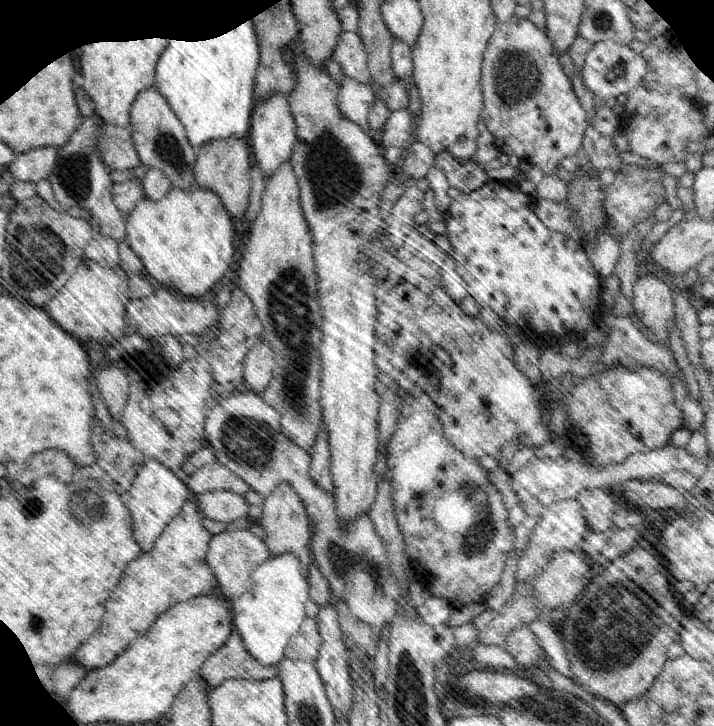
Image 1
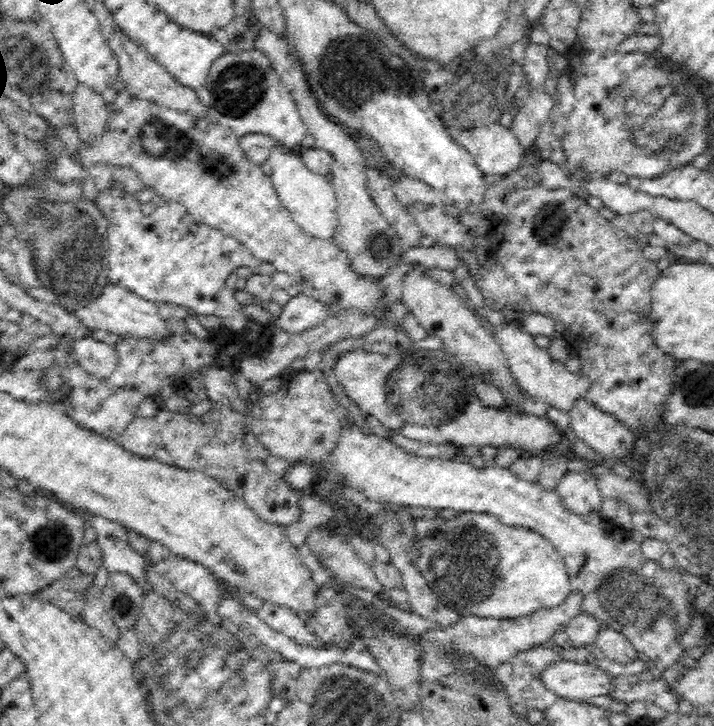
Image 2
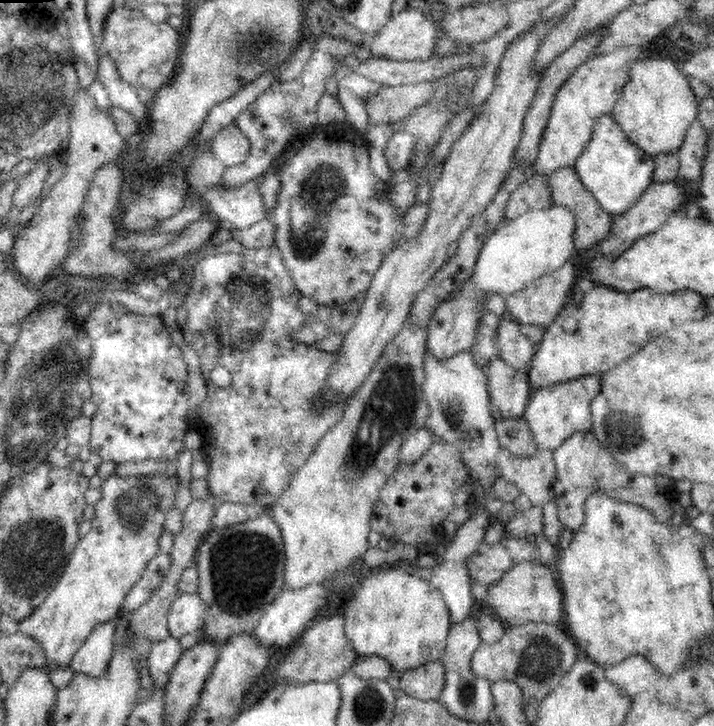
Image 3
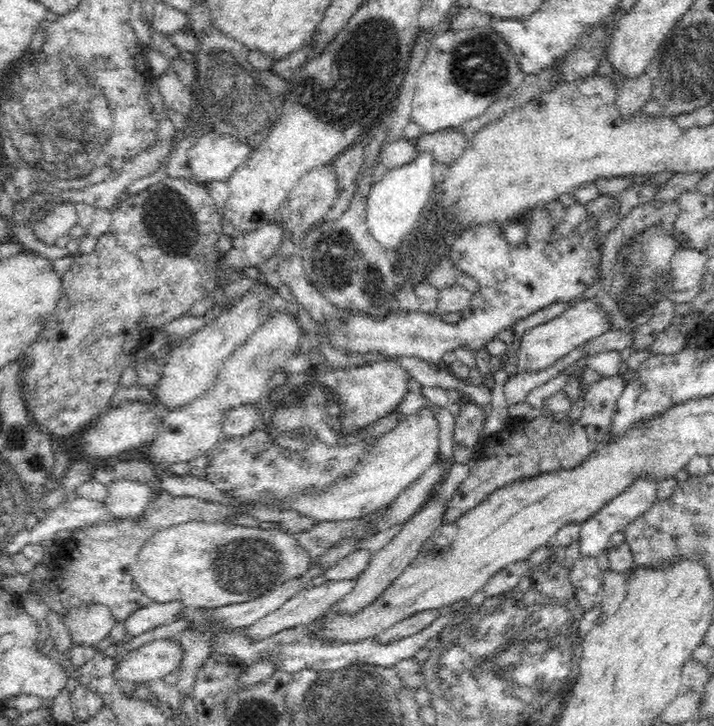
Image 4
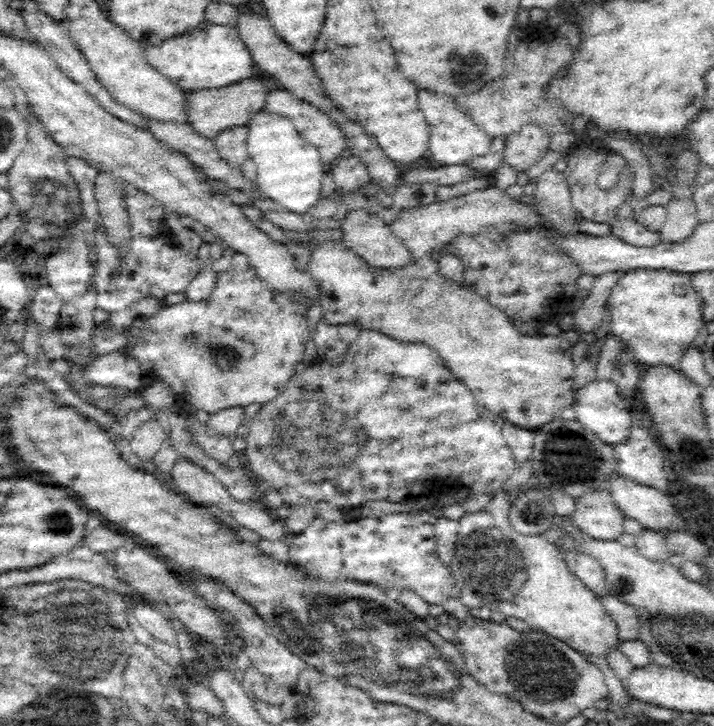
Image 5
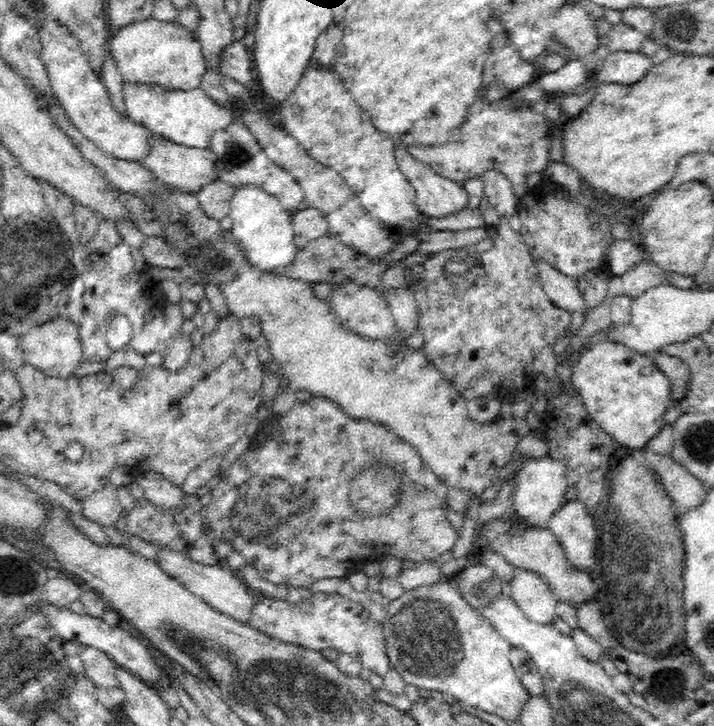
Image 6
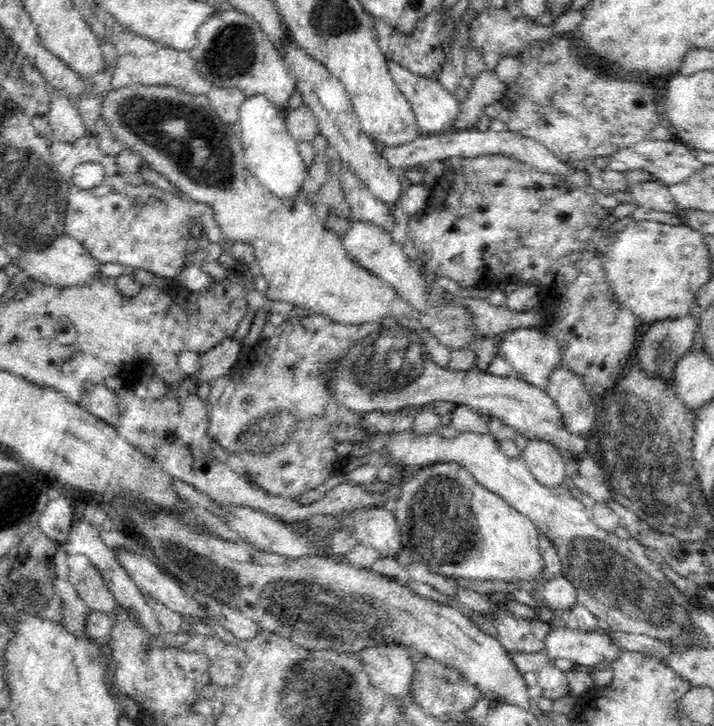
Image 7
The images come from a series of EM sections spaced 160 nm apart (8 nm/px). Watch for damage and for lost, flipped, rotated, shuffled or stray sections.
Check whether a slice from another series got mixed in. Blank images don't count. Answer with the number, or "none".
none

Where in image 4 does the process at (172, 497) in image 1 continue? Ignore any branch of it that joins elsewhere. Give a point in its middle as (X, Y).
(215, 158)

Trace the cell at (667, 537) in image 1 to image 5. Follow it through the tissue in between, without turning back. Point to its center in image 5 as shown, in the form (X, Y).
(35, 523)

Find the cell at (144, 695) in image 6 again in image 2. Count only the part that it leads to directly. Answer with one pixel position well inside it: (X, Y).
(112, 539)

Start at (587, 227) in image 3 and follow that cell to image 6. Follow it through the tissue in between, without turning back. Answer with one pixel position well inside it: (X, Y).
(187, 169)

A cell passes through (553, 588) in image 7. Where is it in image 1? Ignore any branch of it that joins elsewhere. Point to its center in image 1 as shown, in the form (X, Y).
(403, 15)

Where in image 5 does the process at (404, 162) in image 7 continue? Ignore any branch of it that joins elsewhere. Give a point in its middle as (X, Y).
(627, 229)

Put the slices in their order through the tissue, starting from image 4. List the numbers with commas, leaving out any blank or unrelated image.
4, 2, 7, 6, 5, 3, 1

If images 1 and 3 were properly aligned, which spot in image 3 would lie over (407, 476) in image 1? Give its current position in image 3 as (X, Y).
(342, 275)

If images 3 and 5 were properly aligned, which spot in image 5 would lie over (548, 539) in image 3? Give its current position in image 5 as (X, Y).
(568, 155)

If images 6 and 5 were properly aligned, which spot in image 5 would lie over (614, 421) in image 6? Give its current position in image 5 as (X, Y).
(658, 344)

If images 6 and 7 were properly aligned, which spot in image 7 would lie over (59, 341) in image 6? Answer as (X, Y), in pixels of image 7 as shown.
(48, 244)

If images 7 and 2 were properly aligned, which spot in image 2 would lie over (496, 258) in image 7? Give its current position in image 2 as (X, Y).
(535, 296)

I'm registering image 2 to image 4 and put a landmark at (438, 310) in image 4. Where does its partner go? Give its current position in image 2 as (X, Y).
(277, 296)

